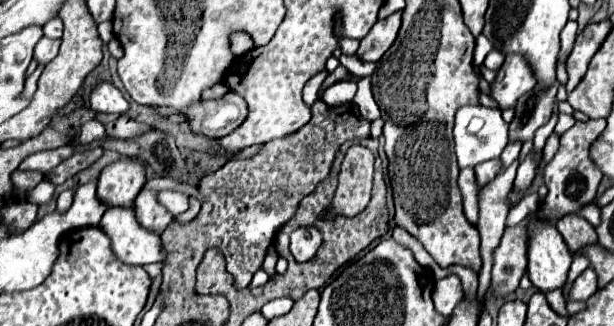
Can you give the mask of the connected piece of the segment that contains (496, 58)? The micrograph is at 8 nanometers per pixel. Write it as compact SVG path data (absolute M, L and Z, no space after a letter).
M492 50L492 52L486 56L484 66L486 66L488 70L498 70L498 66L502 66L502 62L504 62L504 54L502 54L500 50Z

